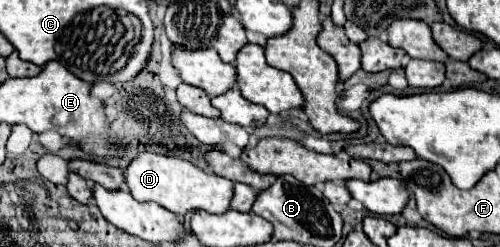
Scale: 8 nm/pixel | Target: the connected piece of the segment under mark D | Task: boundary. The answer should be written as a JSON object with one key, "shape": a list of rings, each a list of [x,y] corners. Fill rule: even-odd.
{"shape":[[[143,151],[125,169],[125,179],[127,179],[129,193],[137,201],[153,201],[177,215],[185,215],[187,211],[193,209],[203,209],[207,213],[221,215],[231,209],[233,181],[227,181],[211,171],[203,171],[179,157],[165,157],[153,151]]]}

